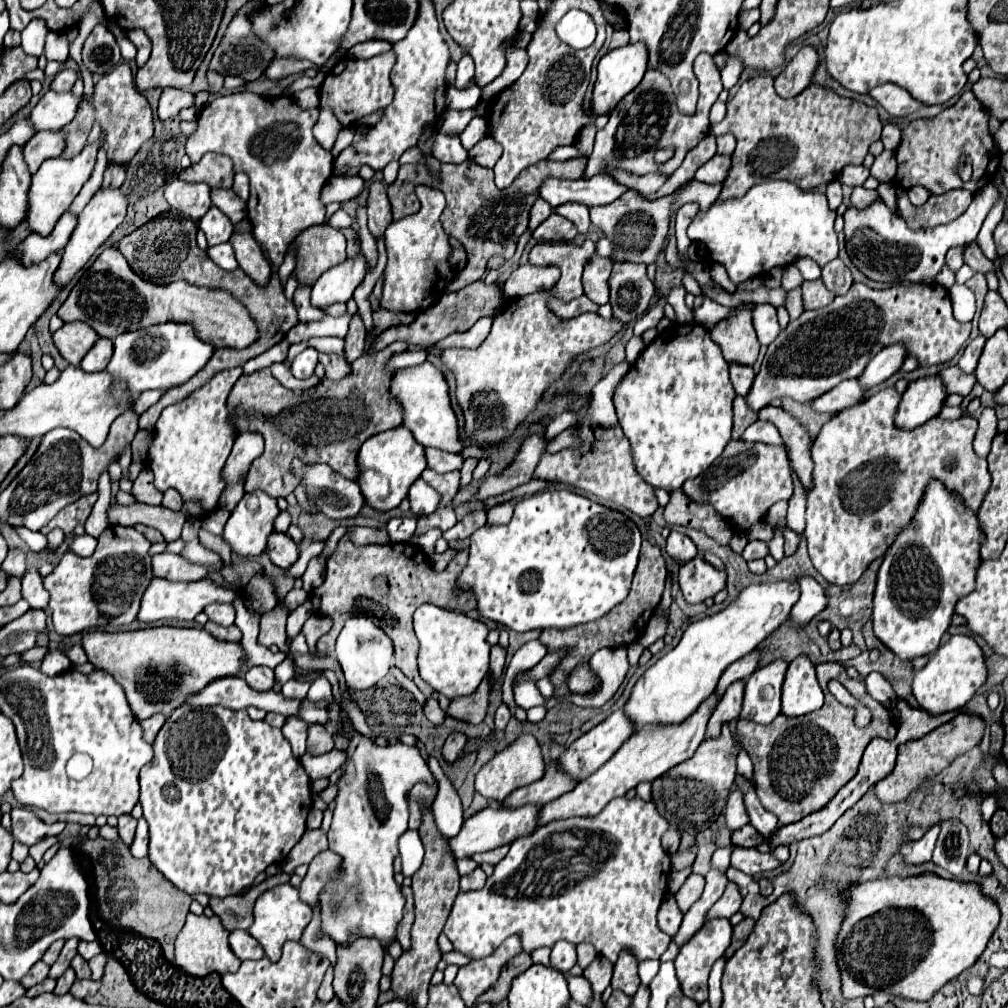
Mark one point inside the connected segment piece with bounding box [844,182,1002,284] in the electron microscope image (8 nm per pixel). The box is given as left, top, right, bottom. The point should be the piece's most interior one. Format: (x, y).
(882, 247)

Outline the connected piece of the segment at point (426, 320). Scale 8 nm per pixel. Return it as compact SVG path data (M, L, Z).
M478 280L474 284L468 284L468 288L444 294L434 306L430 306L422 314L418 314L416 320L412 322L412 326L392 326L392 330L386 330L384 334L380 334L380 338L374 338L374 340L372 340L372 336L368 336L366 352L378 352L396 340L404 340L408 344L418 344L424 348L434 346L438 340L442 340L454 332L466 332L468 328L474 326L476 320L480 320L484 316L494 316L494 310L500 306L500 302L502 302L500 288L496 284L484 284L482 280Z

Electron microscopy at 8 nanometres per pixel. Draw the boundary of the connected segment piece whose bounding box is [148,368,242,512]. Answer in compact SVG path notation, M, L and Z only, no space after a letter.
M242 368L222 370L206 386L194 390L186 400L162 410L154 427L154 438L148 454L154 484L160 492L176 488L184 500L200 500L208 512L216 510L218 498L224 490L220 470L234 444L234 430L228 424L230 414L226 408L226 398L240 374Z

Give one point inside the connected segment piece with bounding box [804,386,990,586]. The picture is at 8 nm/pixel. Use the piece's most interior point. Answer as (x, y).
(868, 476)

